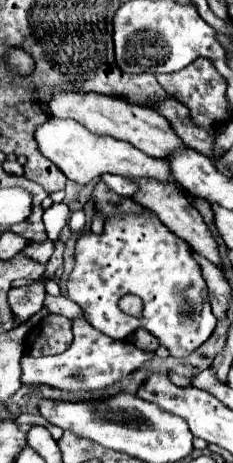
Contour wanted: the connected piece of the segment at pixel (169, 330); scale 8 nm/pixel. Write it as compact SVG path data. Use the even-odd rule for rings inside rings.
M146 211L142 215L116 215L104 223L102 235L84 233L78 239L76 265L68 279L68 297L84 309L86 321L104 335L110 335L112 339L126 339L138 327L144 327L152 335L156 335L162 345L168 347L172 357L190 355L212 335L216 327L216 317L212 315L210 305L206 301L206 283L202 279L198 263L194 263L190 255L188 243L184 243L166 225L162 225L152 211ZM128 293L138 295L144 301L142 319L130 317L118 309L118 299Z

